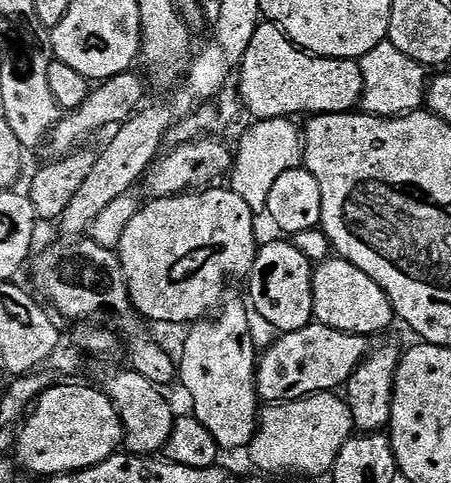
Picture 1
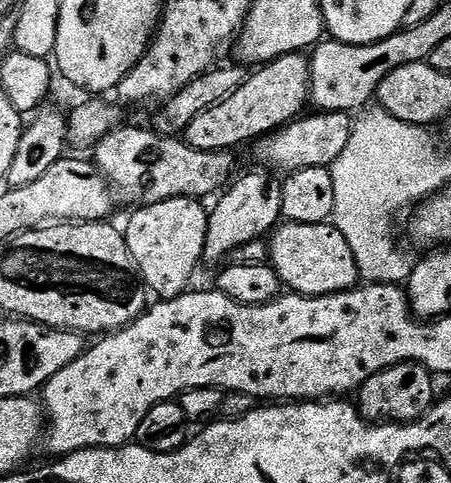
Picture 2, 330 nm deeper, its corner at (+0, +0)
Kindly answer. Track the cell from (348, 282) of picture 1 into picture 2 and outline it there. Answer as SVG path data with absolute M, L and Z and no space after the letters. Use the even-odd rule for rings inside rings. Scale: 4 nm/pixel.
M281 223L270 236L270 263L285 289L301 296L329 296L357 287L360 271L346 238L331 223Z

